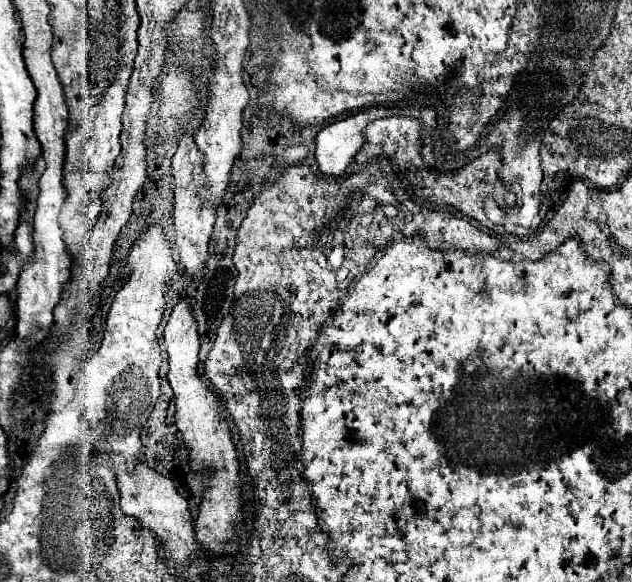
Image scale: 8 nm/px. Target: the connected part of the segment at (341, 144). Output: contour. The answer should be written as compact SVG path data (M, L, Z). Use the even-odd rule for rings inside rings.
M363 109L339 123L331 123L325 129L321 129L315 139L317 141L315 157L317 157L319 171L323 175L341 177L351 165L357 151L363 147L363 141L365 141L363 129L367 127L369 121L377 117L387 117L387 111Z

